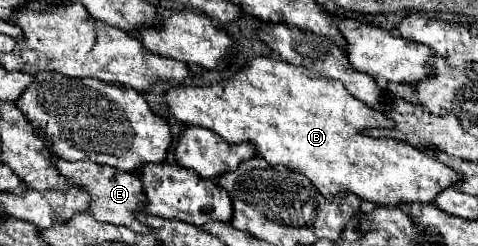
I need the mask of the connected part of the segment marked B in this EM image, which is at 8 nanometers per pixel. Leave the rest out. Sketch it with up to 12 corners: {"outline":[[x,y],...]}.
{"outline":[[274,57],[174,85],[178,121],[326,199],[432,203],[462,179],[384,113]]}

